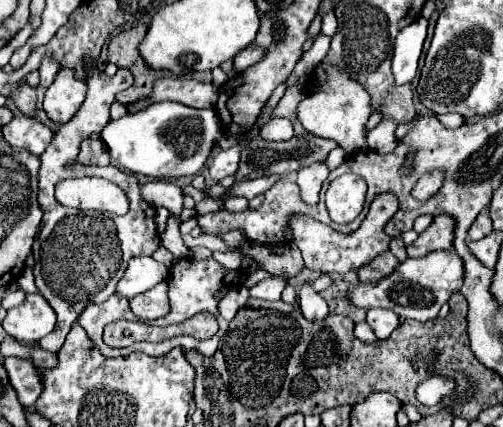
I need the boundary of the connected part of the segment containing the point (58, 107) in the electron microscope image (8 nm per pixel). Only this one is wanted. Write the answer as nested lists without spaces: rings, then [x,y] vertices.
[[[61,68],[45,92],[43,110],[53,122],[67,122],[85,100],[87,84],[75,76],[75,70]]]

